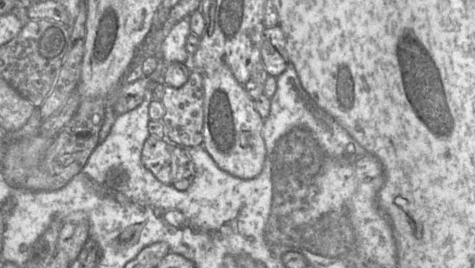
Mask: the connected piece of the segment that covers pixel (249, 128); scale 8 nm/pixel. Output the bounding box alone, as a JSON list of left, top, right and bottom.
[202,66,266,179]

